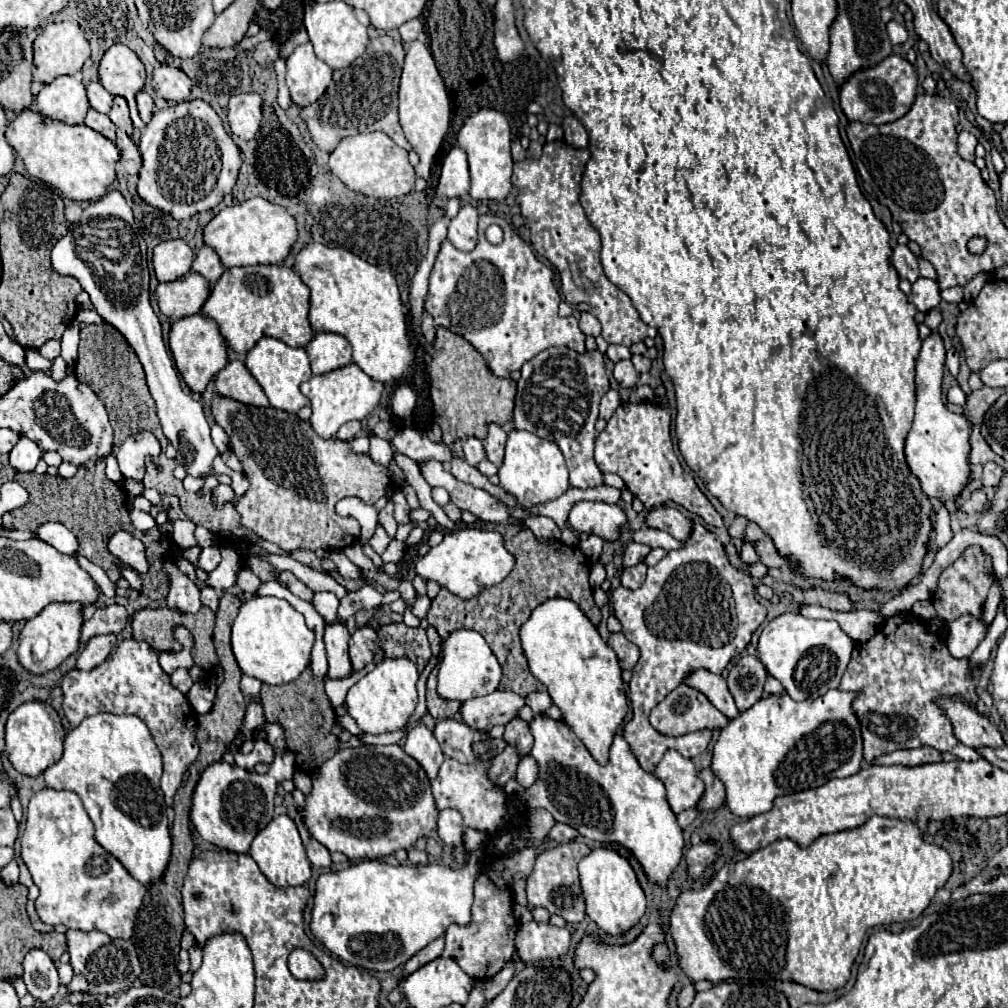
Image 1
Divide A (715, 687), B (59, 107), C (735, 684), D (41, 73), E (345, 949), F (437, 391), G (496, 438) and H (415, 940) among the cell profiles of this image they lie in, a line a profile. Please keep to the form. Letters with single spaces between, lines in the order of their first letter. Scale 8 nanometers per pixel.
A
B
C
D
E H
F
G

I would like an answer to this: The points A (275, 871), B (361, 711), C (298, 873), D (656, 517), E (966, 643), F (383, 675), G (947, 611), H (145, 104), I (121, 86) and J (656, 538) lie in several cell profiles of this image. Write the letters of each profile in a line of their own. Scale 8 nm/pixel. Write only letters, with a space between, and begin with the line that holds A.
A C
B F
D
E
G
H
I
J

